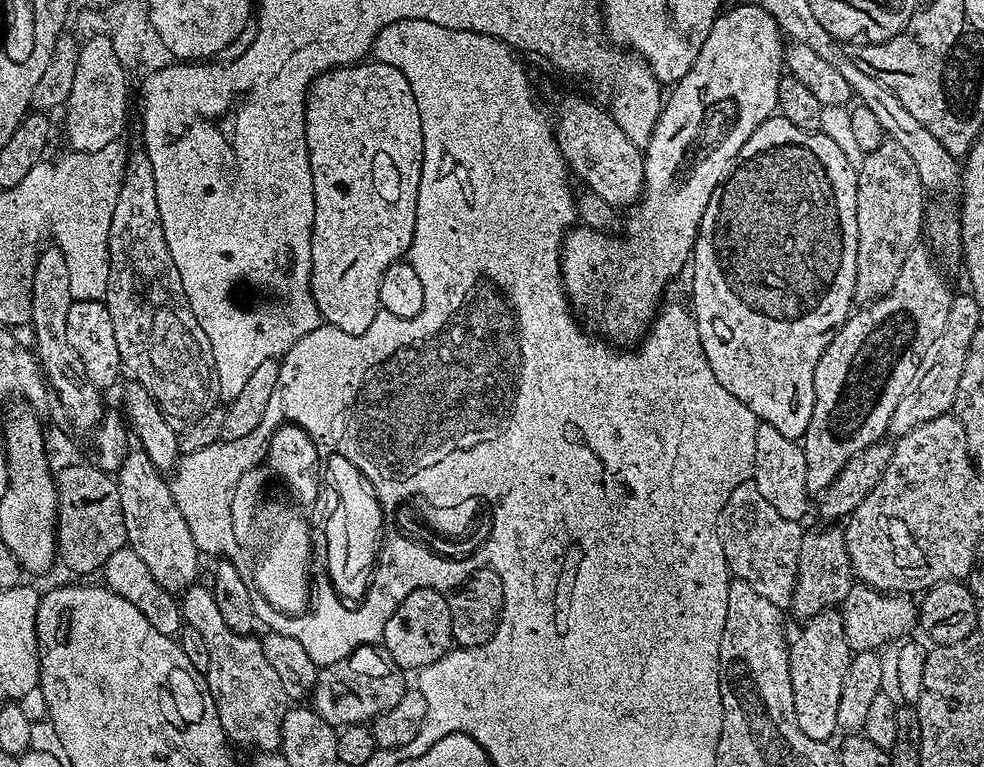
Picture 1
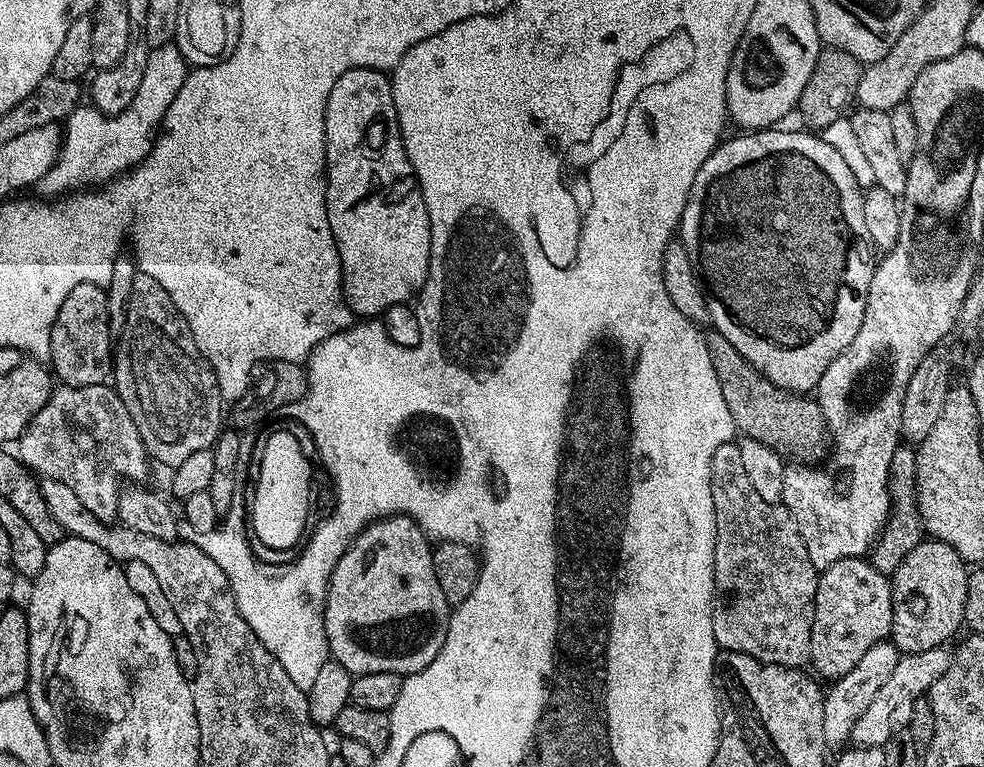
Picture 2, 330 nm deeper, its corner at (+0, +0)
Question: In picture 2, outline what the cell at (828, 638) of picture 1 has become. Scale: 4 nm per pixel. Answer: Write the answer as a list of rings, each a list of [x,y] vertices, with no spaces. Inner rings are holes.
[[[864,556],[842,558],[819,573],[810,634],[810,668],[821,681],[841,680],[854,670],[854,665],[870,646],[891,635],[892,582],[872,565],[871,559]]]

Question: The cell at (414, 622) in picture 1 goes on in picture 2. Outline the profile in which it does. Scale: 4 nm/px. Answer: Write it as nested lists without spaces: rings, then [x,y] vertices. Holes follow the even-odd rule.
[[[411,515],[406,516],[385,516],[382,520],[376,520],[367,528],[361,528],[356,532],[352,545],[338,558],[338,566],[334,566],[334,574],[330,574],[328,583],[328,597],[324,603],[324,633],[328,639],[328,650],[331,659],[338,661],[346,670],[356,676],[370,674],[371,672],[389,672],[399,676],[412,676],[415,672],[421,672],[428,668],[434,658],[442,650],[442,642],[446,642],[446,634],[450,627],[450,605],[446,594],[442,594],[442,586],[438,586],[438,574],[434,574],[434,558],[432,557],[433,545],[422,530],[412,521]]]

